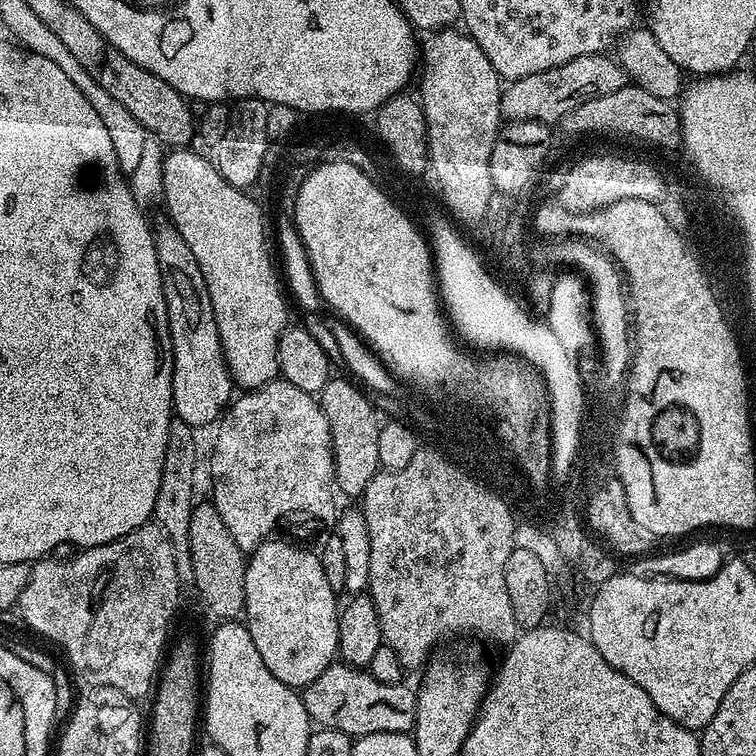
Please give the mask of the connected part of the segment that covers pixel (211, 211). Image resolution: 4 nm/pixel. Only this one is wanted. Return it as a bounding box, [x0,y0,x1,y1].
[160,146,290,390]

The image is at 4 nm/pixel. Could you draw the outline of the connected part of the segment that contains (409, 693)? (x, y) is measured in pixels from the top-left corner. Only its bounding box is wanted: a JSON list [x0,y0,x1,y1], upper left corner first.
[302,662,416,738]

